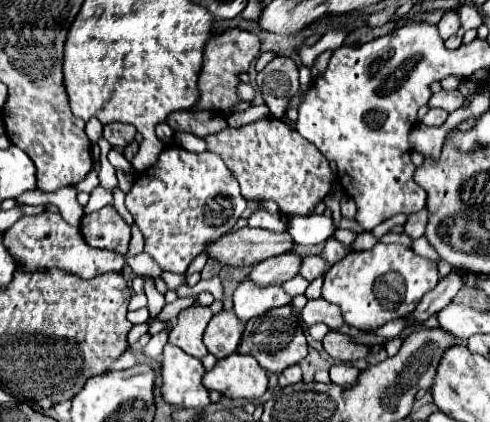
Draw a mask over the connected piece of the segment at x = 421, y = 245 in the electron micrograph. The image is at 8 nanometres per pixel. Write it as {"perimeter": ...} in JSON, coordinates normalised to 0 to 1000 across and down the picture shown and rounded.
{"perimeter":[[[853,562],[853,566],[841,566],[841,595],[861,604],[861,609],[873,609],[882,618],[894,618],[894,600],[886,595],[886,585],[878,585],[878,576],[869,571],[869,562]]]}

